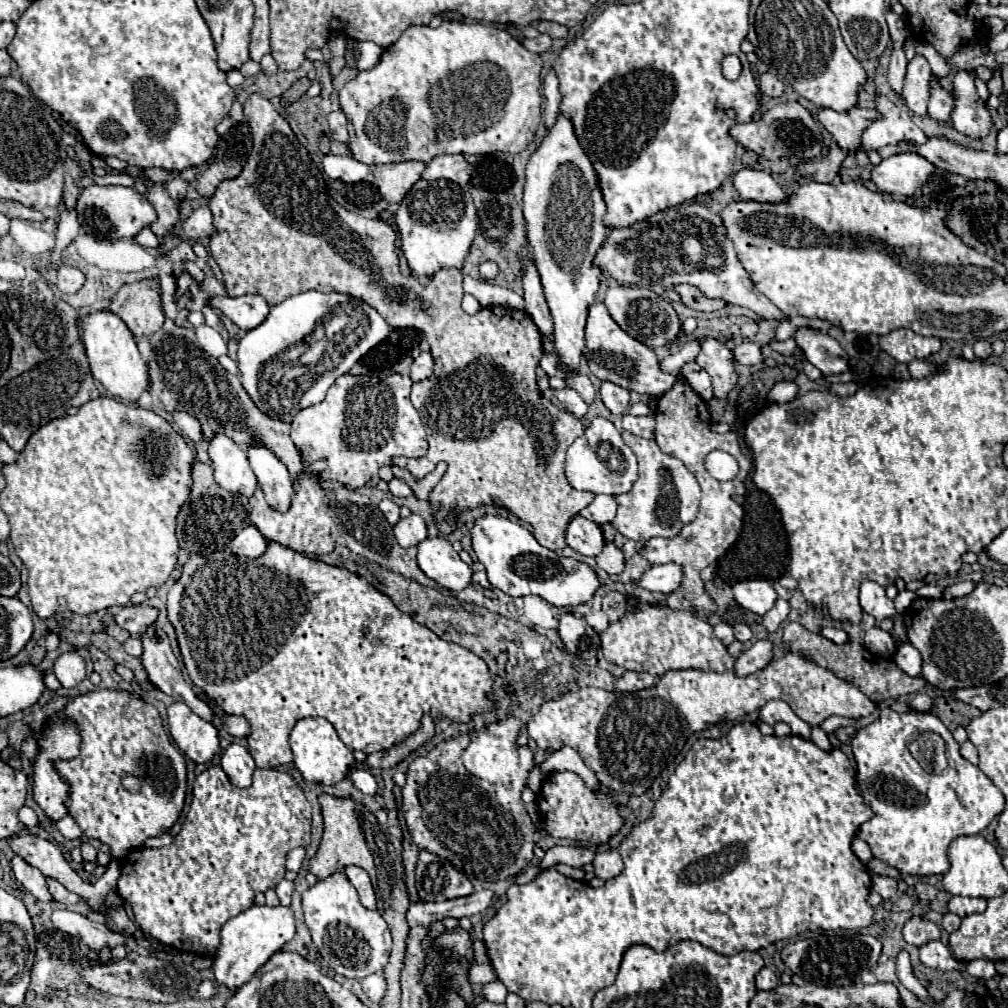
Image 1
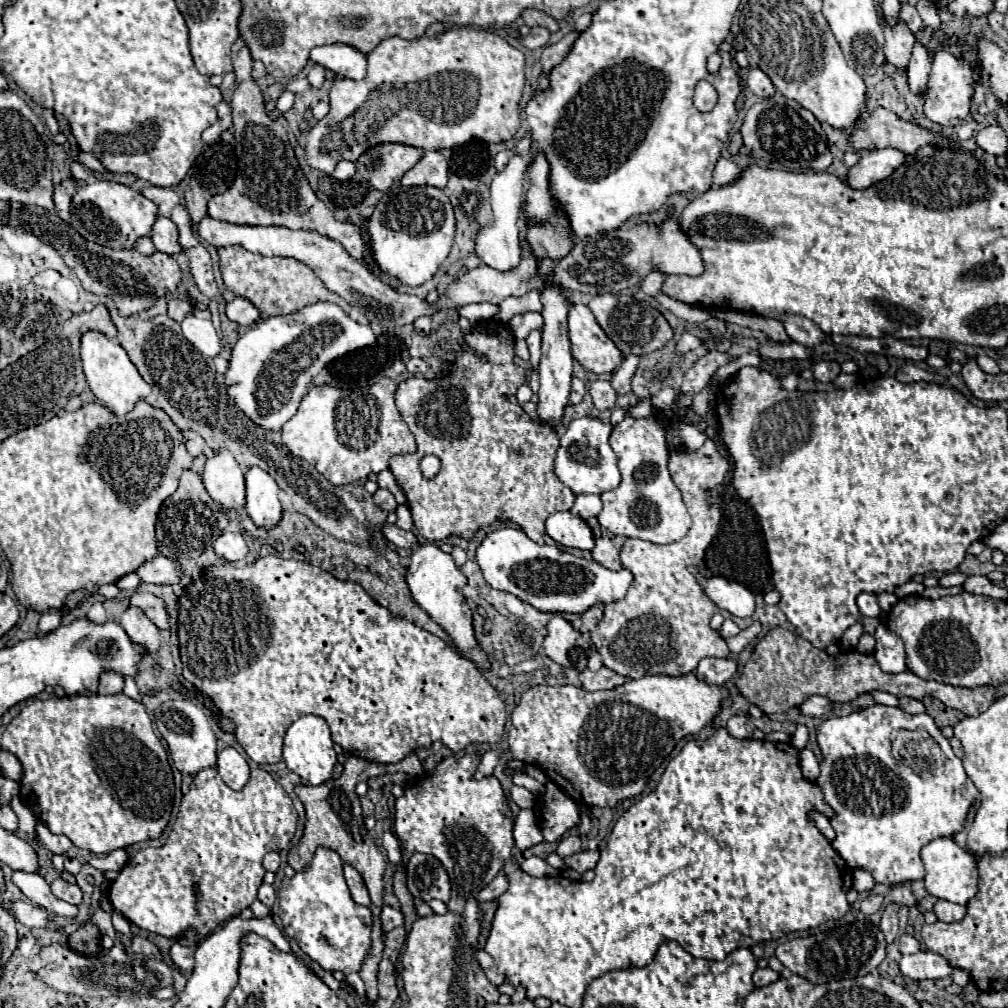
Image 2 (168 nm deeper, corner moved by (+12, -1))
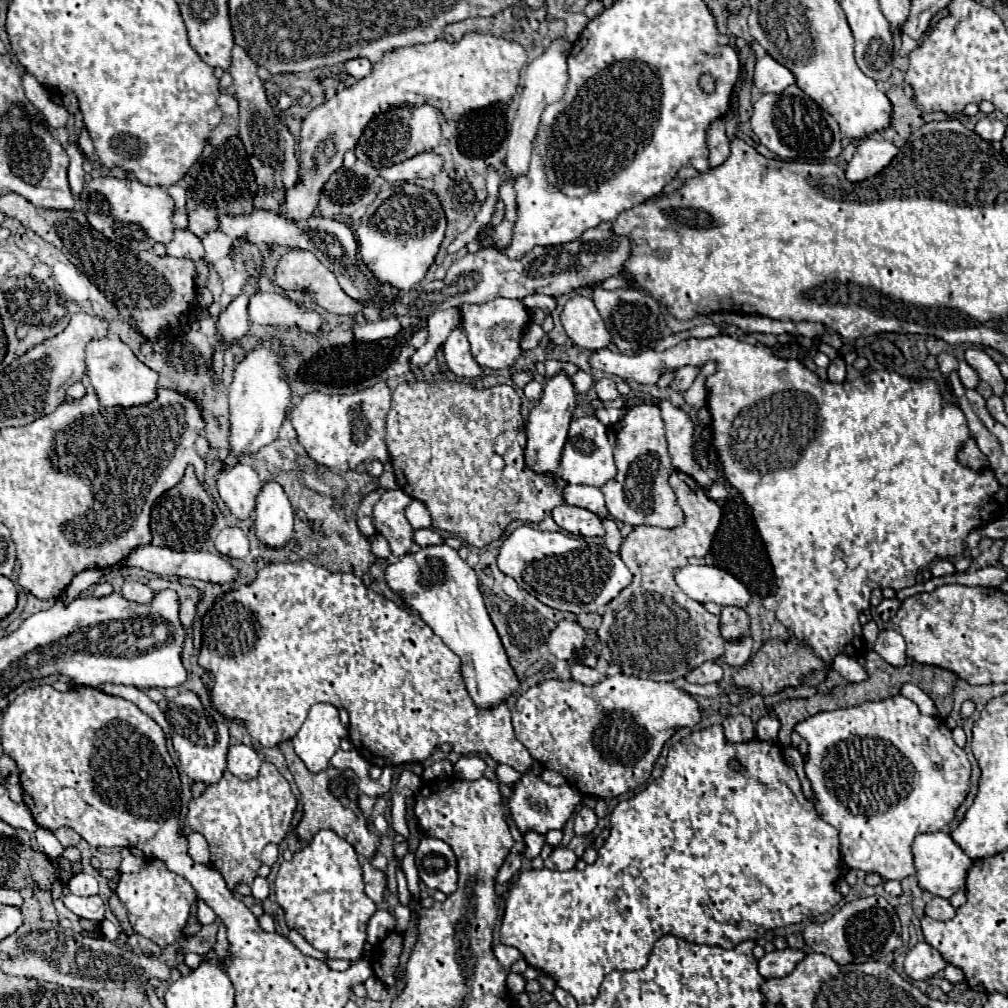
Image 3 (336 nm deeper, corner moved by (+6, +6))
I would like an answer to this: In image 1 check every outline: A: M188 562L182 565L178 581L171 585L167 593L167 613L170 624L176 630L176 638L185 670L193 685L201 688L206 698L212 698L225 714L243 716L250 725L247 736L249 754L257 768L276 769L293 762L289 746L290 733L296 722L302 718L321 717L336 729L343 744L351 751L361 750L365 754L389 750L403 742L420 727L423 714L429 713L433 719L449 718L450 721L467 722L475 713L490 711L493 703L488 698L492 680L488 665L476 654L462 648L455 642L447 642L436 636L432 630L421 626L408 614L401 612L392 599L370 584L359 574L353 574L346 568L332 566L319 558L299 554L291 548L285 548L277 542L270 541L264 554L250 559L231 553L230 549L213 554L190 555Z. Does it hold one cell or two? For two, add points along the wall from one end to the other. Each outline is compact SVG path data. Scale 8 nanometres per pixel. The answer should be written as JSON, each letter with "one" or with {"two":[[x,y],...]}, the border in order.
{"A":"one"}

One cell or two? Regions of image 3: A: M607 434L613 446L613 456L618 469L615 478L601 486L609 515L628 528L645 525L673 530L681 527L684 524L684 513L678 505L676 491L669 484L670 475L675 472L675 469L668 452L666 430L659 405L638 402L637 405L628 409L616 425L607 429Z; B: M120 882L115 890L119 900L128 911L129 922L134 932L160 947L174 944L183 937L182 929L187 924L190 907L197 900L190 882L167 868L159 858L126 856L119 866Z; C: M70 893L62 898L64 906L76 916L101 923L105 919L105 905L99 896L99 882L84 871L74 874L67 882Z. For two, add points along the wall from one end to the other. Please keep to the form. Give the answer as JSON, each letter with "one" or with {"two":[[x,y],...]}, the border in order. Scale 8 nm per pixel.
{"A":"one","B":{"two":[[148,861],[136,871],[120,873]]},"C":{"two":[[70,893],[80,896],[98,895]]}}

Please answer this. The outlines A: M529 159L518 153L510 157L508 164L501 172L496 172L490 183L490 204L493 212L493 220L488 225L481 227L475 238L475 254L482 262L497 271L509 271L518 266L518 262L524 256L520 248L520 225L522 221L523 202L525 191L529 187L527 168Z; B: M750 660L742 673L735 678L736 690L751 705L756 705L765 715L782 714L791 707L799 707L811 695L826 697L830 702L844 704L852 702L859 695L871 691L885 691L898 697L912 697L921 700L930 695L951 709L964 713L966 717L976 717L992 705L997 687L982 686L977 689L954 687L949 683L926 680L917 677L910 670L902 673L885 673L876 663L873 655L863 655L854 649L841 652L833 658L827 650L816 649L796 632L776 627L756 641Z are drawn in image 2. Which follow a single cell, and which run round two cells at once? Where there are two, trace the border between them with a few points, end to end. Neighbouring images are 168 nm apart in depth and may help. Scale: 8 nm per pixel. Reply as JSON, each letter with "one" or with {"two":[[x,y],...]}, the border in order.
{"A":"one","B":"one"}

